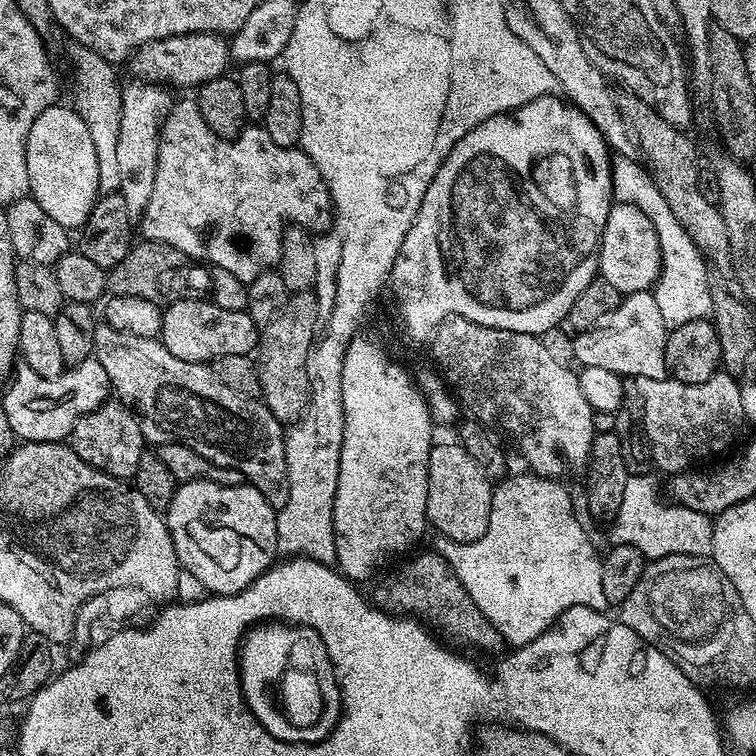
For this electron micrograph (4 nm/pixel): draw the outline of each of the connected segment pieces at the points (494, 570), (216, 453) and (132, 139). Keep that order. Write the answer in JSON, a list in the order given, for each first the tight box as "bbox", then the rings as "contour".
[{"bbox":[434,474,609,646],"contour":[[[512,474],[495,485],[492,494],[492,505],[490,506],[490,522],[486,534],[482,534],[482,538],[465,544],[456,544],[453,540],[440,538],[437,539],[437,544],[434,545],[435,551],[443,556],[446,563],[452,568],[452,573],[458,578],[460,585],[470,594],[470,598],[474,598],[474,606],[478,606],[478,610],[482,610],[484,617],[493,624],[505,641],[509,640],[509,645],[512,646],[534,642],[534,638],[538,638],[548,631],[555,624],[556,619],[570,606],[586,606],[587,608],[593,608],[596,612],[604,612],[609,607],[606,594],[602,594],[602,574],[604,573],[602,556],[599,551],[596,553],[595,546],[588,541],[588,536],[584,533],[582,526],[592,526],[594,522],[587,508],[587,493],[580,490],[572,498],[571,494],[560,485],[561,481],[559,479],[535,474],[527,475],[515,476],[515,474]]]},{"bbox":[92,323,288,510],"contour":[[[101,323],[92,334],[94,358],[102,362],[109,385],[117,397],[123,398],[137,413],[149,416],[154,423],[164,423],[163,443],[181,444],[194,450],[202,458],[230,470],[238,470],[245,481],[257,488],[266,498],[269,509],[278,510],[288,501],[288,471],[284,449],[285,425],[259,399],[249,398],[230,390],[226,382],[218,382],[208,364],[186,362],[174,358],[159,339],[138,338],[138,334],[126,334]]]},{"bbox":[114,82,174,221],"contour":[[[132,82],[122,91],[122,122],[118,122],[118,166],[114,170],[114,184],[126,198],[126,210],[130,210],[132,221],[143,216],[150,194],[154,191],[154,174],[158,174],[158,146],[160,145],[160,125],[174,103],[174,96],[165,85],[159,82]]]}]

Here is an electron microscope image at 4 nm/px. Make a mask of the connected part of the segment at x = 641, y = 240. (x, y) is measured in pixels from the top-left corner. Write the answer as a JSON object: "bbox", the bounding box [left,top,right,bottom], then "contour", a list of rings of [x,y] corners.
{"bbox":[596,202,660,294],"contour":[[[616,202],[608,209],[596,266],[599,279],[610,282],[610,286],[622,294],[647,292],[655,285],[660,276],[660,247],[650,218],[646,218],[638,206]]]}

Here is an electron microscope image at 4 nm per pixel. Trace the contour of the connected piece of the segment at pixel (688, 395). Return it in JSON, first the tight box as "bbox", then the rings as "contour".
{"bbox":[638,370,745,474],"contour":[[[718,370],[706,382],[697,384],[671,378],[642,378],[638,383],[644,407],[642,431],[657,469],[660,467],[667,474],[683,472],[691,469],[696,459],[727,453],[733,447],[732,439],[740,424],[745,423],[737,377]]]}

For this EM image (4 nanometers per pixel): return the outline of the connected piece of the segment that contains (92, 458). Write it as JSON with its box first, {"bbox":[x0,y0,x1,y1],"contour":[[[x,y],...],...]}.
{"bbox":[70,402,146,481],"contour":[[[106,402],[98,406],[98,410],[78,418],[70,437],[70,446],[78,458],[82,458],[82,462],[119,480],[131,481],[138,470],[138,462],[142,462],[142,454],[146,451],[144,428],[140,425],[141,417],[127,403],[112,403]]]}

